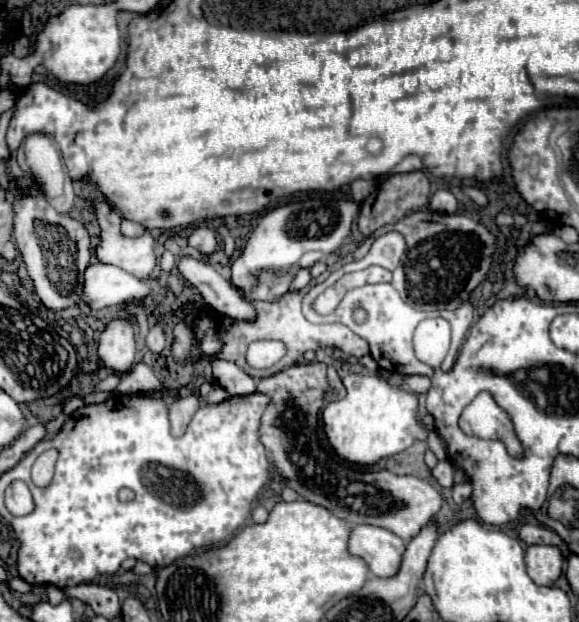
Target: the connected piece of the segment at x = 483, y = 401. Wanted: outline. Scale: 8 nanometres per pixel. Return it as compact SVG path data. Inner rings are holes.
M480 393L460 415L460 427L468 435L476 437L496 437L502 439L508 447L508 453L512 457L522 455L520 441L512 429L512 423L508 419L500 421L500 405L494 401L490 393ZM480 425L480 429L476 429Z

